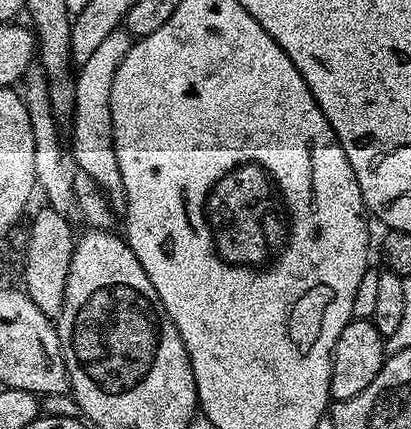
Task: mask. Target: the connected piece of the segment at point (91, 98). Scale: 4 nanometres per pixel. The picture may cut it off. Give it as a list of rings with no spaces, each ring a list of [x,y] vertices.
[[[118,28],[92,52],[90,59],[78,67],[75,74],[76,90],[74,91],[74,111],[70,118],[72,124],[72,149],[70,145],[71,160],[76,166],[95,183],[96,188],[108,200],[108,208],[113,214],[123,214],[126,207],[126,191],[122,183],[122,171],[118,171],[118,155],[114,147],[112,134],[112,112],[110,111],[110,91],[114,87],[114,75],[126,59],[130,51],[133,38],[123,28]]]

